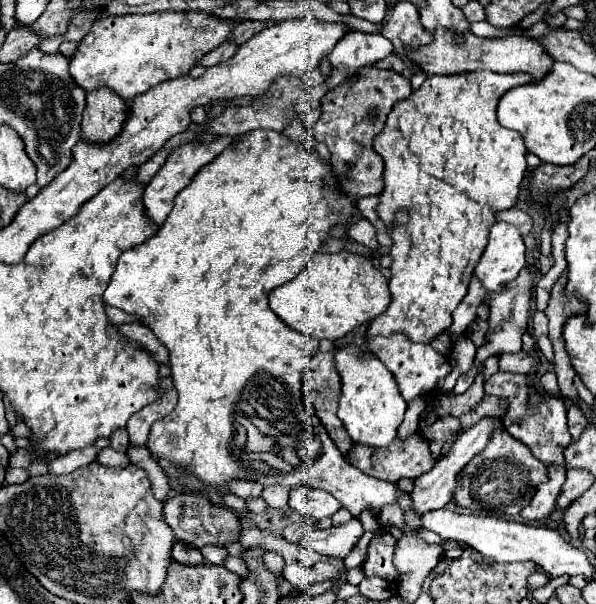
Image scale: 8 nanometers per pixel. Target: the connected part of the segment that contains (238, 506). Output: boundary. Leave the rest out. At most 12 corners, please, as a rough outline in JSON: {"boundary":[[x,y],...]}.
{"boundary":[[233,493],[223,496],[225,505],[235,512],[247,511],[245,501]]}

